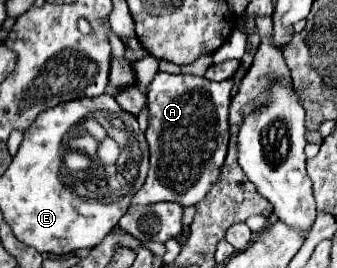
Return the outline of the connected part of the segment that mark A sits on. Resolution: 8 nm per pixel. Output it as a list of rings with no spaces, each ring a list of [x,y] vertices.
[[[157,71],[151,85],[149,85],[149,125],[147,125],[147,143],[151,149],[151,167],[149,175],[145,179],[145,185],[137,191],[131,205],[149,205],[159,201],[177,201],[179,205],[187,207],[197,203],[197,199],[203,199],[211,187],[217,183],[221,167],[225,163],[227,155],[227,143],[229,143],[229,121],[227,121],[227,109],[231,103],[231,87],[233,81],[209,81],[207,77],[197,75],[173,75],[165,71]]]

